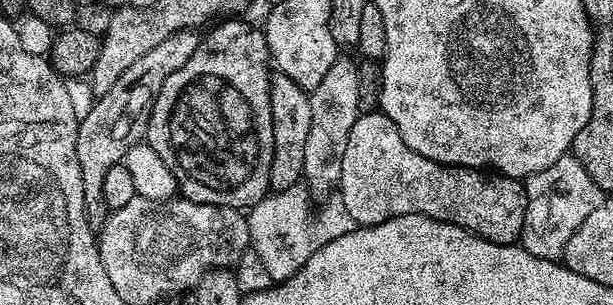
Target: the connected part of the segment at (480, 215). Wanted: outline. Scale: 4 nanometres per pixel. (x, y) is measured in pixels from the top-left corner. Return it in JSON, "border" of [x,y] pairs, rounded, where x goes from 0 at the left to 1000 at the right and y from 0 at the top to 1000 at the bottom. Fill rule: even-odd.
{"border":[[[591,367],[573,407],[573,446],[566,446],[566,498],[560,498],[560,564],[553,600],[553,659],[563,672],[573,721],[584,744],[610,741],[638,721],[644,702],[688,702],[718,728],[739,728],[822,807],[838,803],[848,784],[856,718],[856,613],[845,587],[798,577],[791,587],[783,554],[763,544],[723,544],[697,511],[684,511],[651,446],[651,420],[620,367]]]}

